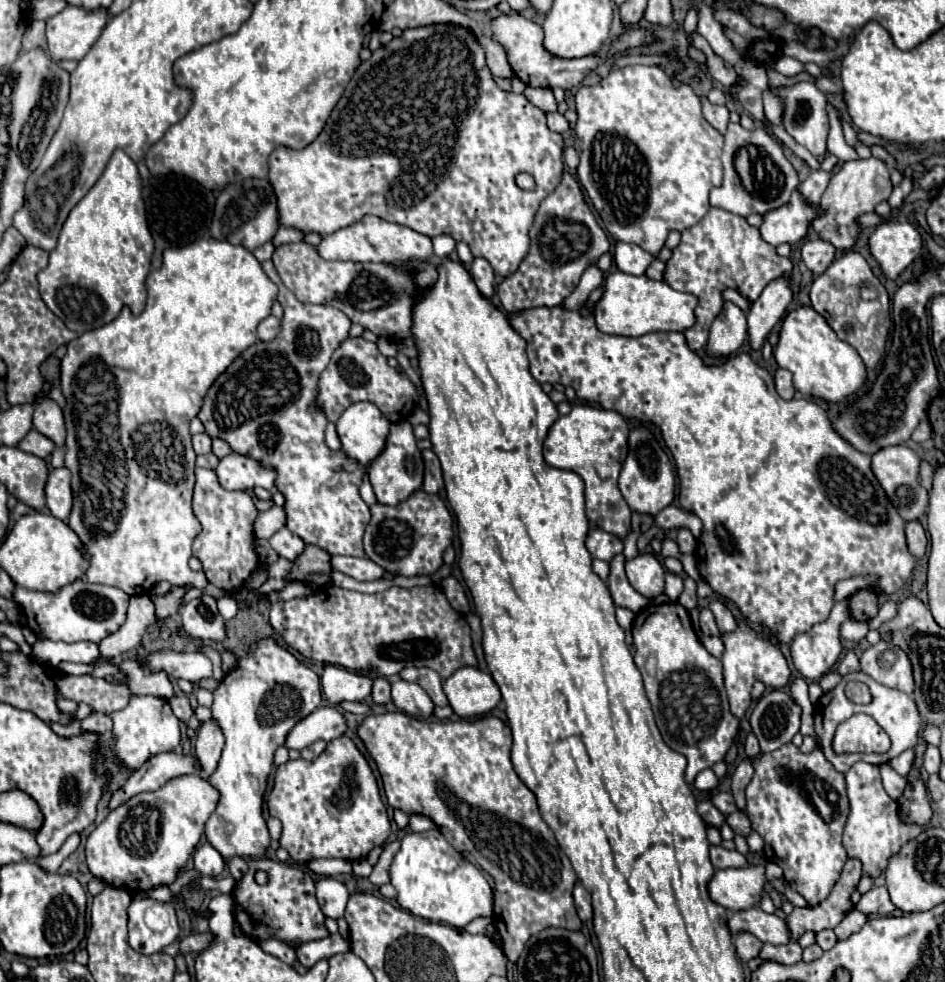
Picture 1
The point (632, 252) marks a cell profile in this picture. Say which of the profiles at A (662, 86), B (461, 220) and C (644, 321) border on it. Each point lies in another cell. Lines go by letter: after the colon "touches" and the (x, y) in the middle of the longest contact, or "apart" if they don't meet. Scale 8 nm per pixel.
A: touches (638, 246)
B: apart
C: touches (630, 274)

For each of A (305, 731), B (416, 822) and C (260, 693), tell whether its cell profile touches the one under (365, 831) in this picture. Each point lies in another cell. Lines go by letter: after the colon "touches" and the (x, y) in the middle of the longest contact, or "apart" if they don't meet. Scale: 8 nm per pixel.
A: touches (336, 738)
B: apart
C: touches (264, 799)

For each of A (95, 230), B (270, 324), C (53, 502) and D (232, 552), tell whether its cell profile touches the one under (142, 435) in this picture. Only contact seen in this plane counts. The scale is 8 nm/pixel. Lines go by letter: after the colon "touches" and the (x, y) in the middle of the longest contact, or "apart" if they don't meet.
A: touches (123, 308)
B: touches (258, 325)
C: touches (70, 490)
D: touches (193, 512)

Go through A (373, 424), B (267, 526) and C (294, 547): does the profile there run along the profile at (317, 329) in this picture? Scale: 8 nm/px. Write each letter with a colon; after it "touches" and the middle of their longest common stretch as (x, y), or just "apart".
A: touches (353, 459)
B: touches (286, 515)
C: touches (296, 535)

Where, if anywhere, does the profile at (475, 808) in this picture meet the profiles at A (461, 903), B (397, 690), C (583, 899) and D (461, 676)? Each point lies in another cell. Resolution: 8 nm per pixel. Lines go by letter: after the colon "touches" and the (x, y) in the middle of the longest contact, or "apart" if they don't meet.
A: touches (462, 853)
B: touches (412, 715)
C: touches (574, 903)
D: touches (475, 717)

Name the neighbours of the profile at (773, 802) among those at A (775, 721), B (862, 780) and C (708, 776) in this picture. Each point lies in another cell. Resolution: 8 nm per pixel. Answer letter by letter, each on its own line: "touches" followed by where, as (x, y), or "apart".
A: touches (777, 748)
B: touches (846, 817)
C: apart

